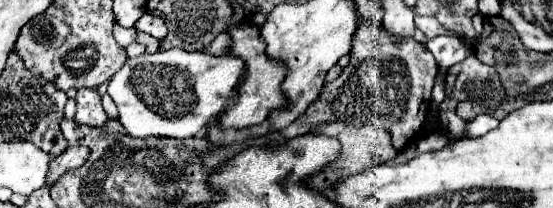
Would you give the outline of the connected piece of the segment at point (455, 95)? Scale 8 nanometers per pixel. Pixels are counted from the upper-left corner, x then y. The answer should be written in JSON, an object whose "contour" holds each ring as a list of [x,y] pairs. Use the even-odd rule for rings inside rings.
{"contour":[[[474,54],[466,56],[460,64],[452,66],[452,68],[446,72],[446,98],[444,98],[444,102],[440,104],[440,114],[438,114],[440,124],[442,124],[442,130],[444,130],[444,132],[446,132],[446,130],[466,132],[468,122],[462,120],[462,118],[458,118],[456,112],[454,112],[454,108],[456,108],[456,104],[458,104],[460,100],[472,100],[472,102],[478,102],[478,104],[482,104],[482,106],[486,106],[486,108],[498,108],[500,104],[504,104],[504,96],[506,96],[506,92],[504,92],[504,88],[502,88],[502,84],[500,84],[500,78],[498,78],[496,68],[482,64]]]}

